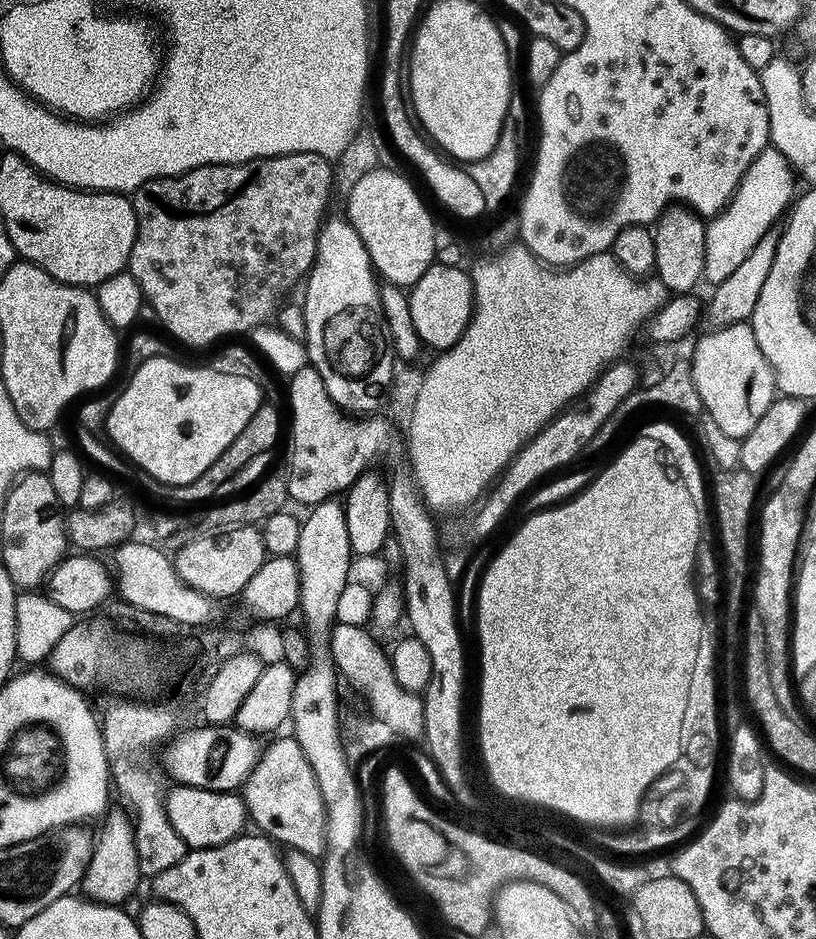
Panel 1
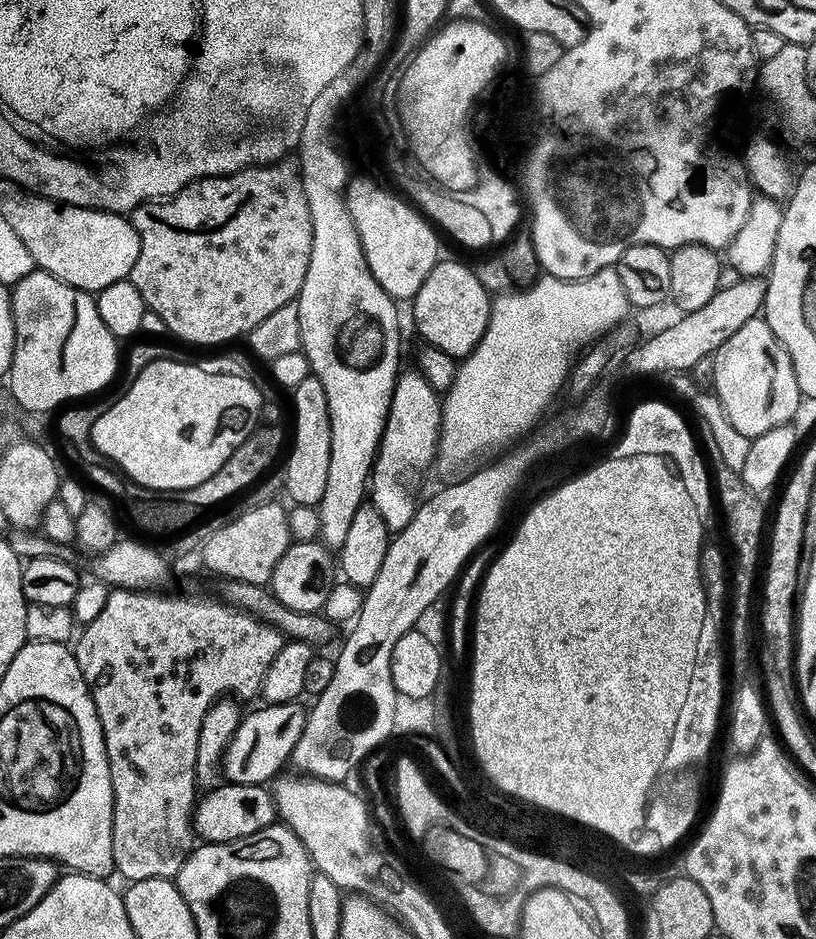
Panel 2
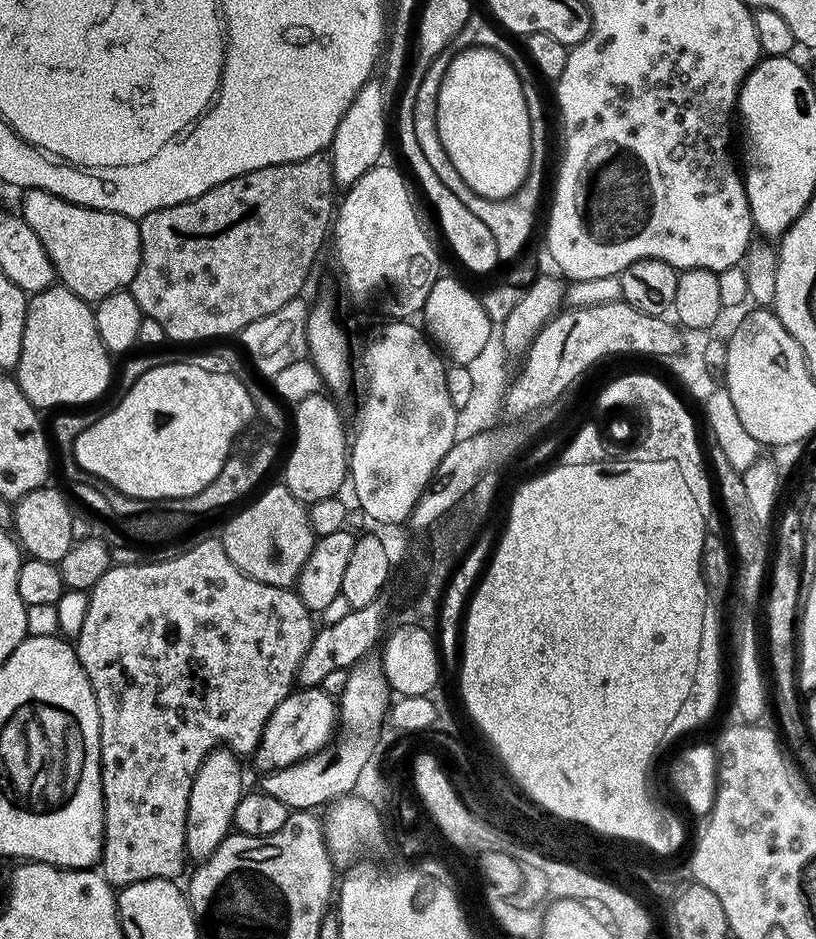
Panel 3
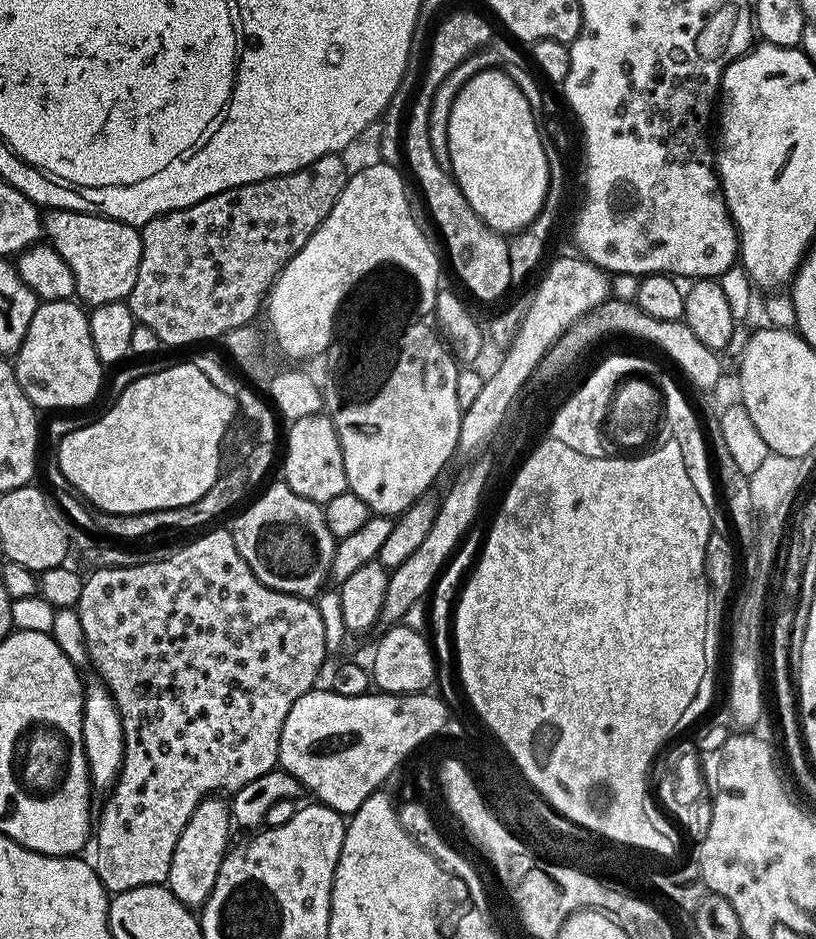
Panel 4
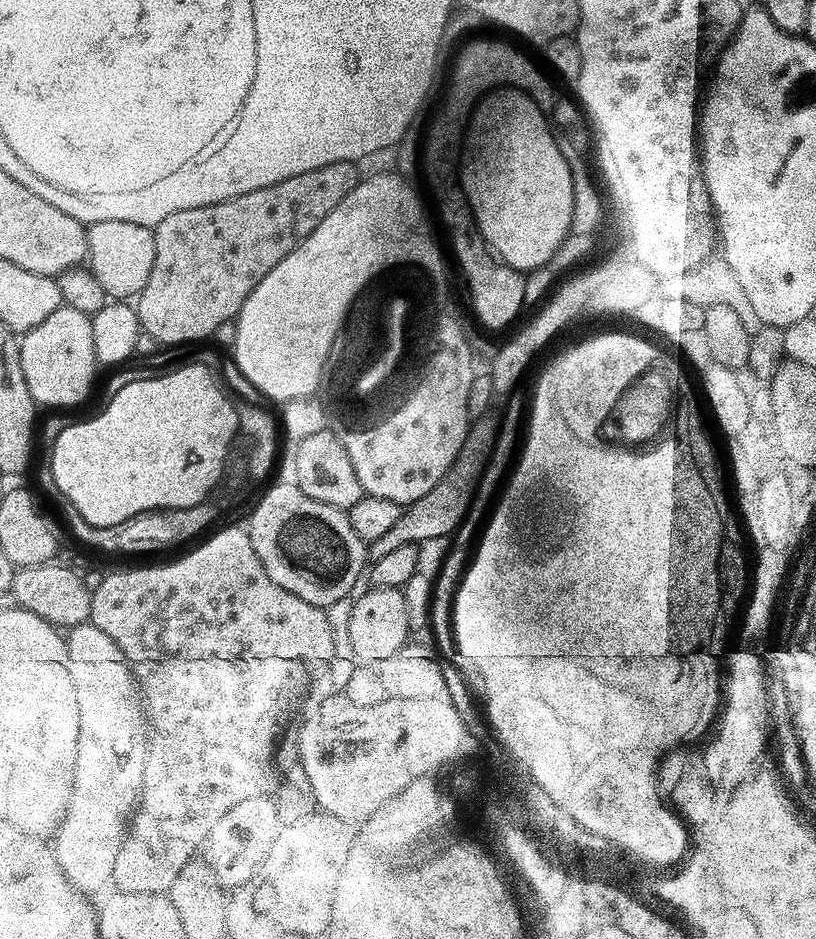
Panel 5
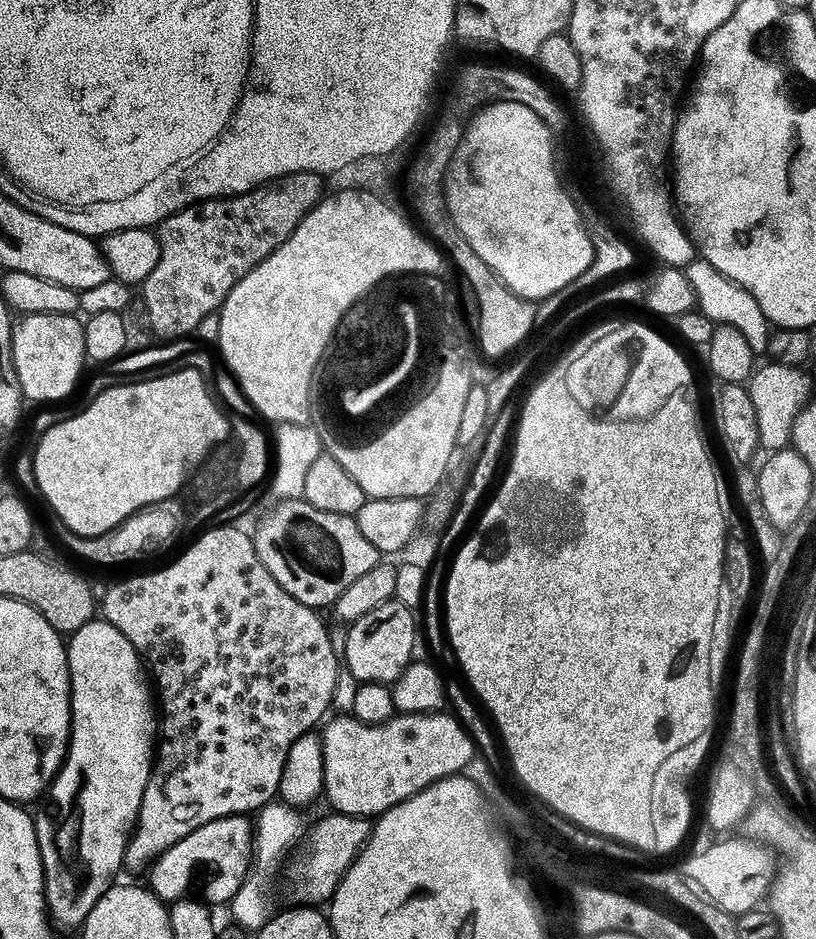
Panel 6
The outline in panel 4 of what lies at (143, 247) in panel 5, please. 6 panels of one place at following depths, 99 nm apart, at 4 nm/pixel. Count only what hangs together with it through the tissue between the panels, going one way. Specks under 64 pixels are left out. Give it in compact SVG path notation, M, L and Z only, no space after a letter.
M52 210L43 217L42 232L55 252L62 254L62 262L70 266L76 296L85 305L127 301L134 290L142 258L142 242L135 227L93 212Z

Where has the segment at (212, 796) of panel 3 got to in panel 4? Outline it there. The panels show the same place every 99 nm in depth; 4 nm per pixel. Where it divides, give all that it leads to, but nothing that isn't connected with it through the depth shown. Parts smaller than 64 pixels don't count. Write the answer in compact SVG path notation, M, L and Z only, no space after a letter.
M205 798L190 814L182 834L178 838L178 846L174 846L174 858L170 862L170 874L166 887L189 908L196 910L203 905L214 886L214 878L218 876L220 863L224 861L225 852L229 851L228 831L234 827L234 819L230 804L225 800Z

